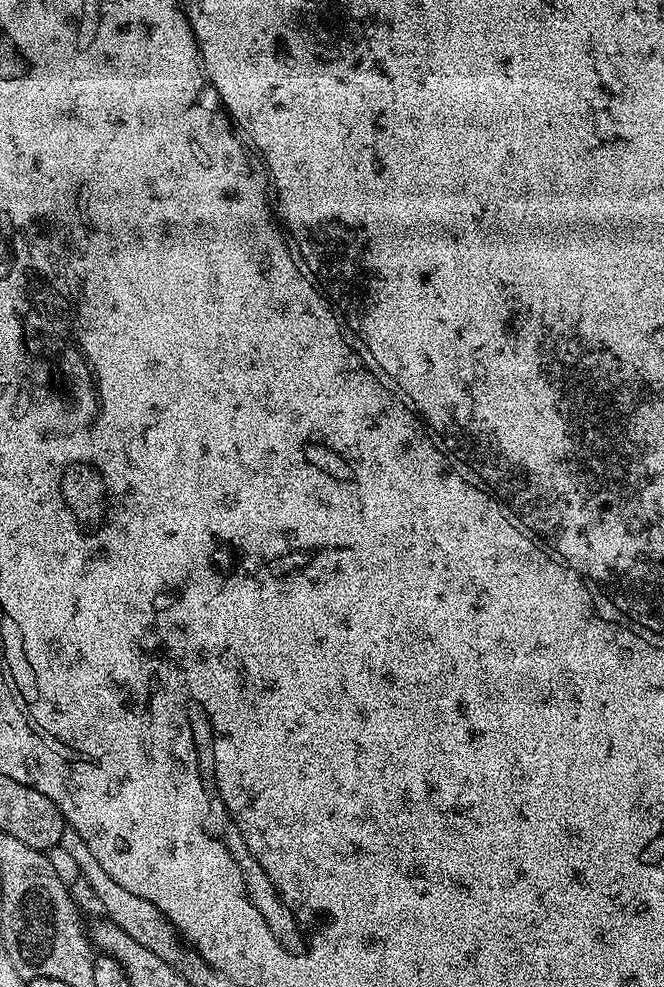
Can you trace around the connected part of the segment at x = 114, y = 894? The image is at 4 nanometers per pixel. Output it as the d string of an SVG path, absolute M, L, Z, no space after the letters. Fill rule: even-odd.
M66 830L60 839L60 848L63 849L67 856L74 862L78 868L77 873L84 879L88 880L92 889L100 899L104 908L105 917L122 930L134 938L139 945L146 946L148 950L153 950L154 954L162 958L170 965L177 965L182 958L182 952L178 944L175 929L167 922L163 912L157 910L152 903L146 902L144 898L139 898L136 894L130 894L130 890L123 889L114 878L106 874L98 863L98 858L90 854L90 846L83 842L77 832Z

